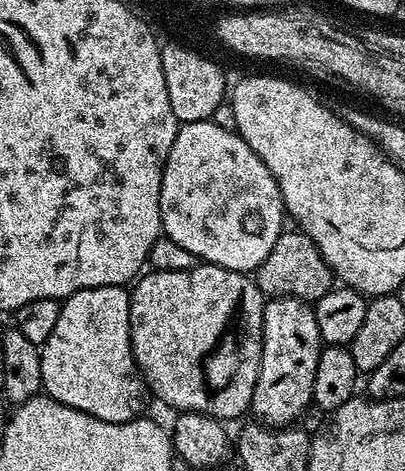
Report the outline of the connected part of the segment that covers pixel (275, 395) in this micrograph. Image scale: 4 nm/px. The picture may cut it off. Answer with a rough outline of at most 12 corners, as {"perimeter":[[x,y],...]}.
{"perimeter":[[262,306],[250,410],[288,428],[313,405],[322,349],[315,309]]}

